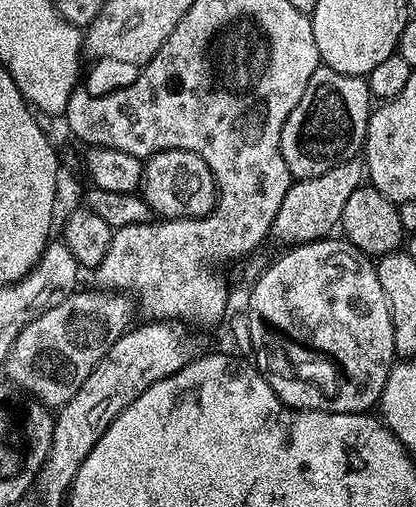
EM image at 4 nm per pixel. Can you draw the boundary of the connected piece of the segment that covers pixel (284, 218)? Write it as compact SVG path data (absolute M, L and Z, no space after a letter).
M355 158L320 174L316 178L294 180L288 194L284 194L284 202L280 202L280 210L276 210L276 218L270 227L273 239L283 240L286 246L311 244L313 240L325 240L330 232L342 223L344 206L349 196L364 184L364 164Z

